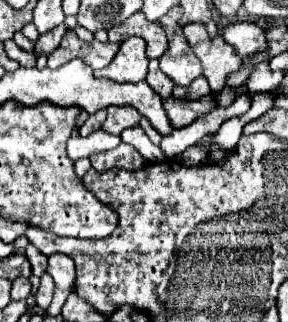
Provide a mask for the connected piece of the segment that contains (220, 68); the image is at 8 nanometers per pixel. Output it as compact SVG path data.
M196 22L186 24L184 34L190 42L190 48L202 62L210 90L220 92L226 84L226 76L242 66L242 58L236 54L236 50L230 44L224 42L220 34L216 38L210 38L204 24Z

